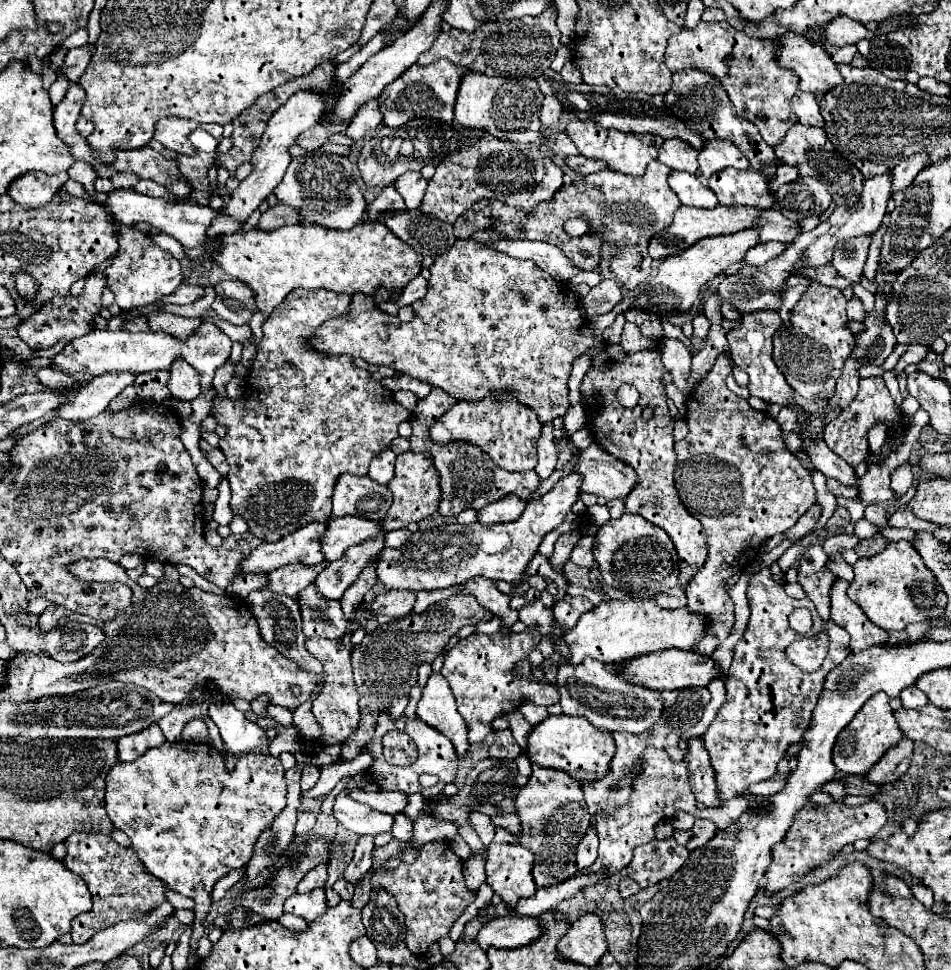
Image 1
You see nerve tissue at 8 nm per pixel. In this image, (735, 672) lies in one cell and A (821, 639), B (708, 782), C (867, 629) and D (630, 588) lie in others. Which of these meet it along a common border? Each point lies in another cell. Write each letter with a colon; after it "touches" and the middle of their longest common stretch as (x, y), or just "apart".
A: touches (802, 639)
B: touches (713, 768)
C: touches (845, 630)
D: apart

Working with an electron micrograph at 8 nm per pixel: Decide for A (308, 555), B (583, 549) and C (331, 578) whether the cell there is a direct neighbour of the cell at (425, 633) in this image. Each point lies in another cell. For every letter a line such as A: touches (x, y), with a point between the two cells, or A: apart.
A: apart
B: apart
C: apart

